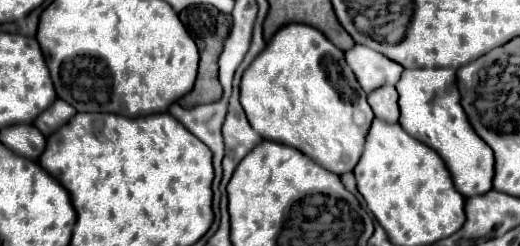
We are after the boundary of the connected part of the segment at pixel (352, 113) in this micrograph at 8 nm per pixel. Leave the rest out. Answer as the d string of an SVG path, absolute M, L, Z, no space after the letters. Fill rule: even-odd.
M288 24L274 34L266 48L248 66L240 82L240 104L252 124L252 128L272 142L282 142L310 156L322 168L334 174L352 172L364 152L364 140L374 120L372 108L366 102L366 92L358 84L354 72L344 60L344 52L338 50L320 30L308 24Z

